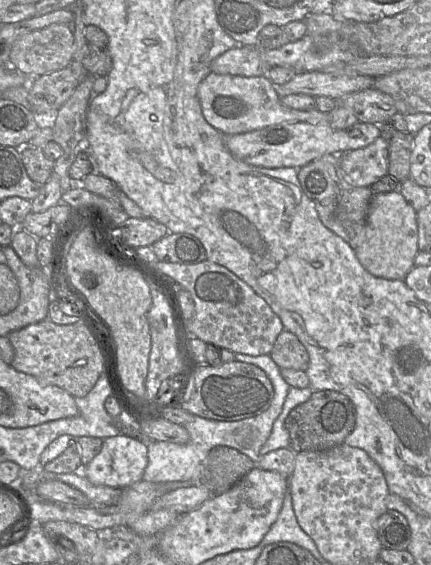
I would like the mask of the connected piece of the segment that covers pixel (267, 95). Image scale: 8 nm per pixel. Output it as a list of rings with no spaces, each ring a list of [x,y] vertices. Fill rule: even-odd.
[[[210,71],[199,84],[198,100],[207,123],[223,135],[250,132],[287,121],[329,123],[328,113],[318,109],[297,110],[283,105],[276,86],[265,76],[244,77]]]

